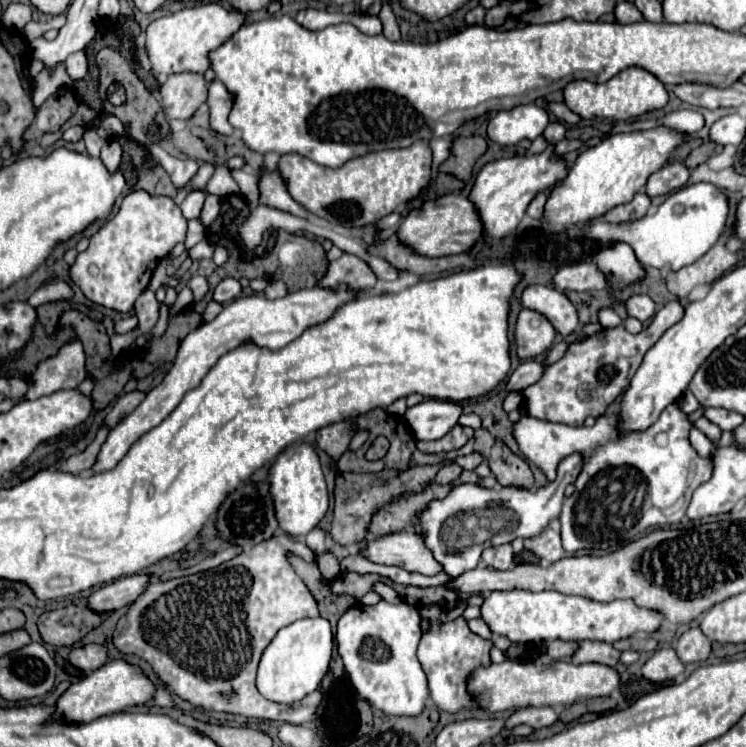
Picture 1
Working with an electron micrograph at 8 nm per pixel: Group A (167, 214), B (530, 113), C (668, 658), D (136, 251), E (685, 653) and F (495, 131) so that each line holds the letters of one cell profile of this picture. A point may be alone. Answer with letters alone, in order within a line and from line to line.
A D
B F
C
E

